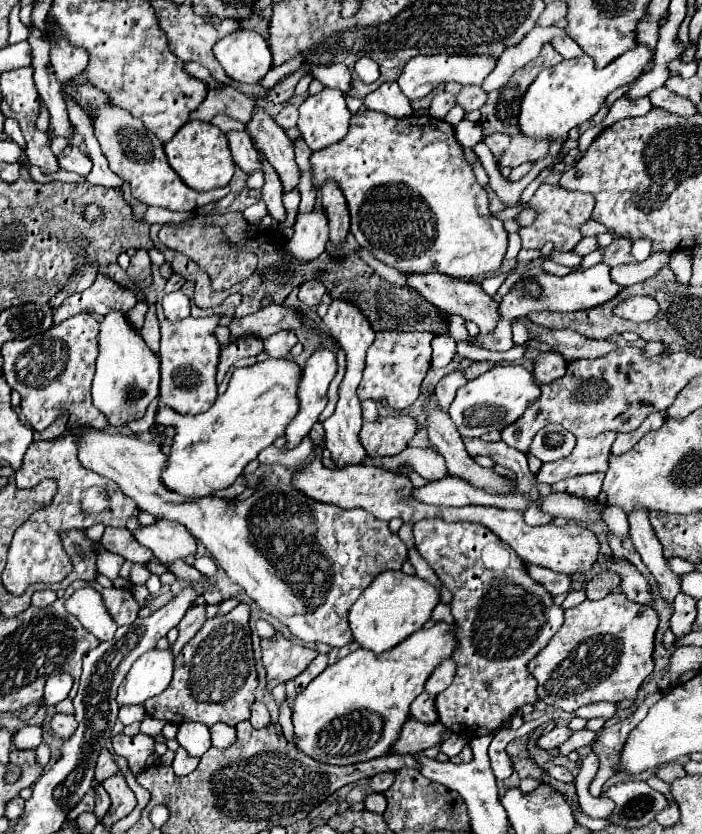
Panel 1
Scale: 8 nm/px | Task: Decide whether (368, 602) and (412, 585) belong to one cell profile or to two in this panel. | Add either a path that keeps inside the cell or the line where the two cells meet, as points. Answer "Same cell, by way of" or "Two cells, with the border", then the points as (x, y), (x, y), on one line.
Same cell, by way of (393, 596)

